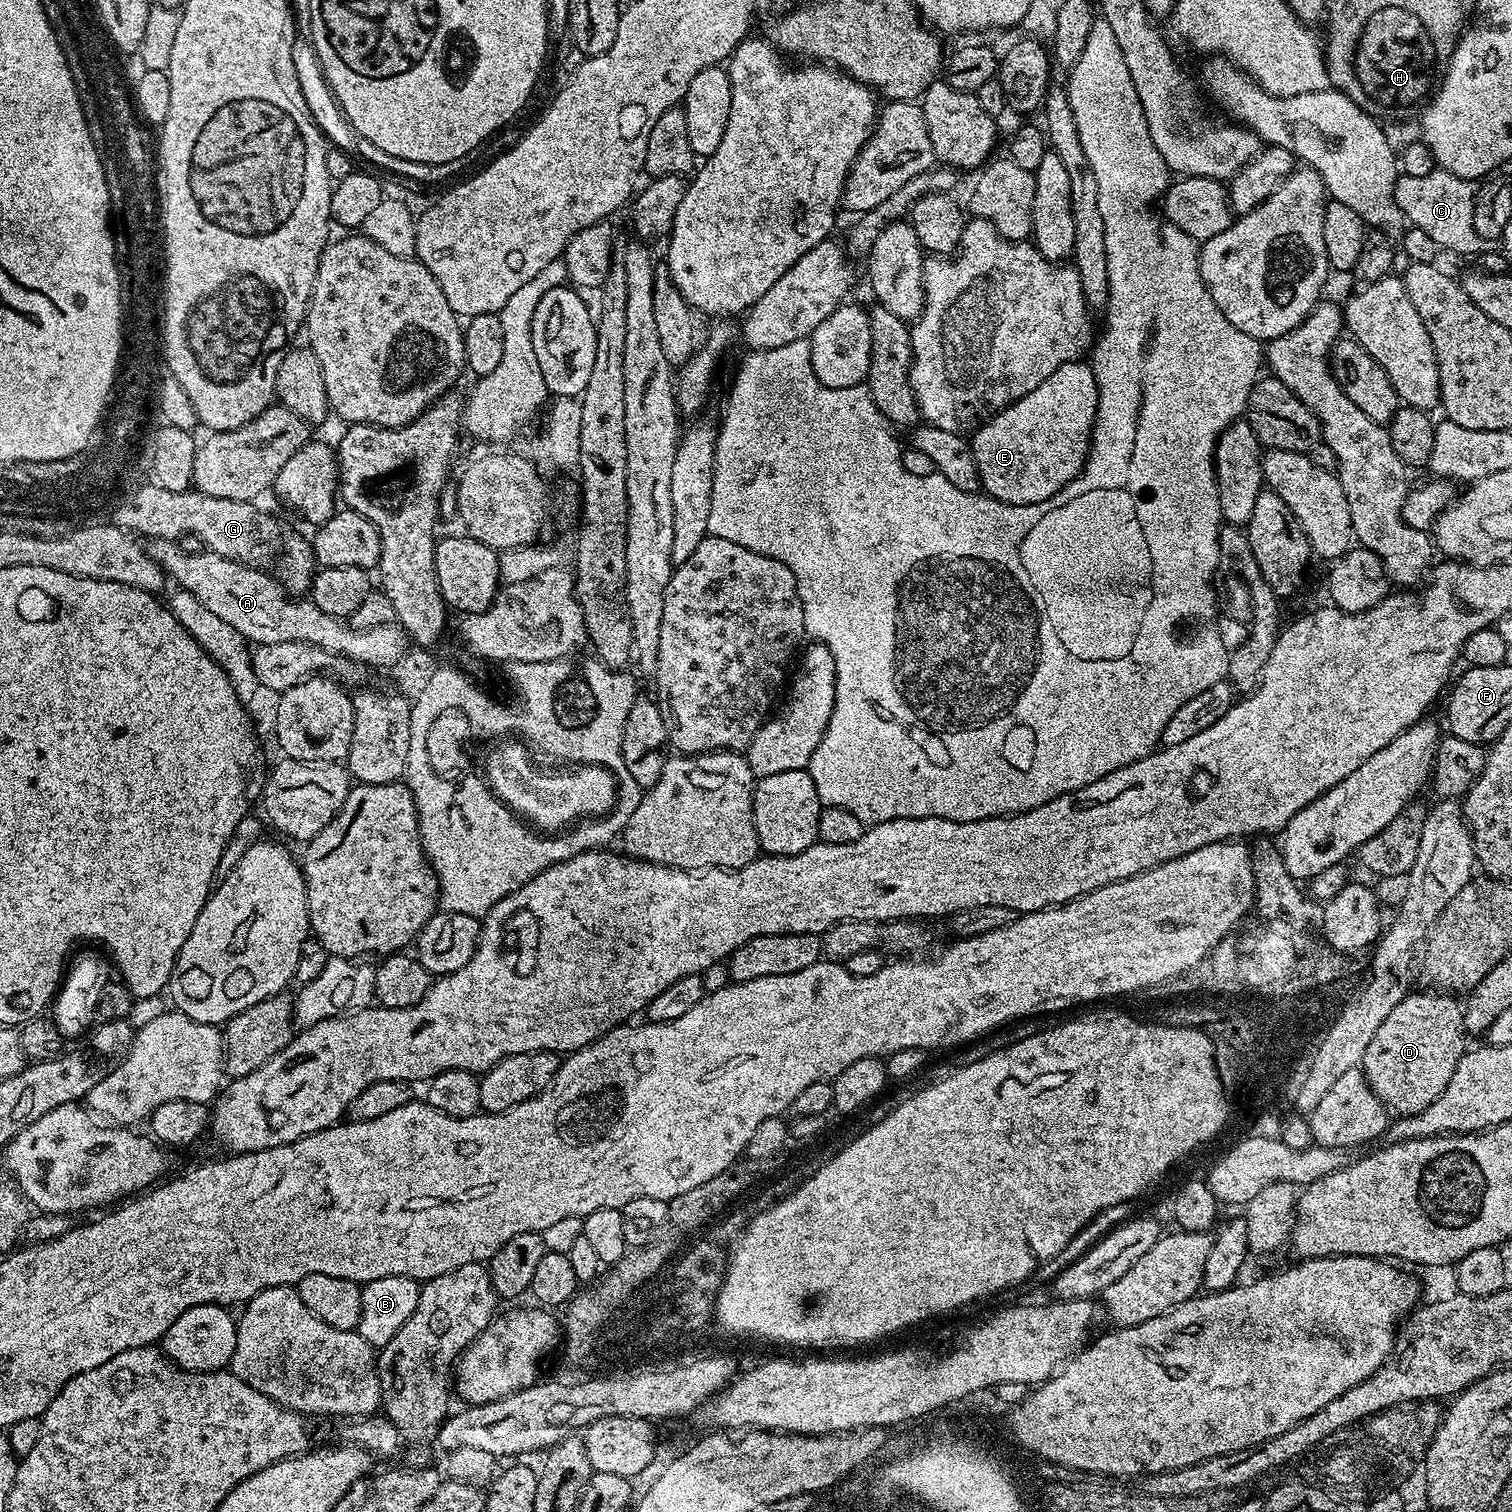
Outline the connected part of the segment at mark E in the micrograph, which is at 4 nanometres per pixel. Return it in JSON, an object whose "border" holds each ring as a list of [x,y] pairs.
{"border":[[[1075,360],[1074,362],[1066,362],[1066,366],[1058,366],[1058,370],[1054,370],[1054,374],[1050,374],[1050,378],[1046,378],[1046,382],[1040,383],[1035,390],[1030,390],[1030,394],[1026,394],[1026,398],[1014,401],[1009,408],[1003,408],[1001,412],[990,417],[985,424],[980,425],[975,432],[971,433],[970,443],[974,462],[978,466],[981,489],[1003,504],[1037,504],[1038,502],[1046,502],[1046,498],[1054,498],[1054,494],[1058,494],[1058,490],[1065,488],[1074,478],[1078,478],[1084,468],[1088,449],[1092,446],[1092,428],[1096,424],[1097,410],[1098,386],[1094,382],[1091,363]]]}

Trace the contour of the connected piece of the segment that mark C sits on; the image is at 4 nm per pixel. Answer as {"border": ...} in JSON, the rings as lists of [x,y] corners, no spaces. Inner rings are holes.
{"border":[[[1435,168],[1430,174],[1417,178],[1412,175],[1399,175],[1395,184],[1395,204],[1413,227],[1425,230],[1443,251],[1448,249],[1448,240],[1452,240],[1453,253],[1456,240],[1481,238],[1474,230],[1475,193],[1476,188],[1471,181],[1458,178],[1457,175],[1450,174],[1444,169]]]}

